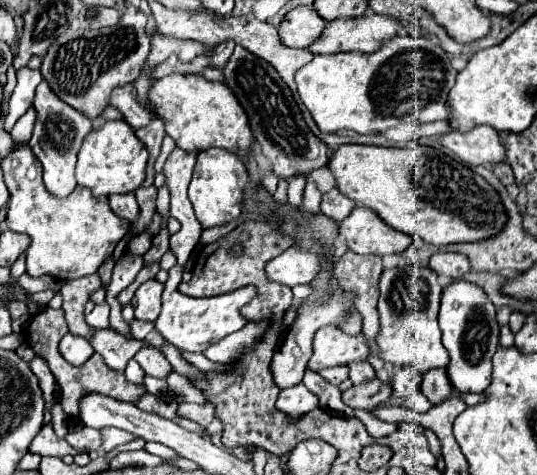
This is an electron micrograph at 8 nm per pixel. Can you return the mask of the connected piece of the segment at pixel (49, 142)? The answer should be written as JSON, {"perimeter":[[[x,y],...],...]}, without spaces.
{"perimeter":[[[43,80],[37,90],[35,90],[35,100],[33,100],[33,108],[37,112],[37,122],[35,122],[35,130],[33,136],[29,140],[29,148],[33,150],[33,154],[37,156],[37,160],[43,166],[43,182],[45,188],[49,190],[49,194],[57,196],[57,198],[65,198],[73,192],[73,188],[77,186],[75,182],[75,162],[77,162],[77,152],[81,148],[83,138],[91,132],[91,120],[87,116],[83,116],[81,112],[77,114],[77,110],[73,110],[71,106],[67,106],[65,102],[61,102],[51,88],[47,86],[47,82]]]}

